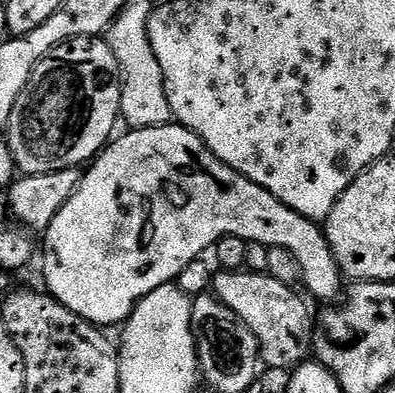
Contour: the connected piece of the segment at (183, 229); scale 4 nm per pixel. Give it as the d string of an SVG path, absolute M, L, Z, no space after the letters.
M168 125L165 127L150 127L140 131L131 129L126 133L128 135L121 136L122 134L120 134L114 141L108 142L107 146L95 156L90 166L83 171L83 180L79 182L77 189L69 197L69 201L65 201L65 205L61 205L57 217L53 217L53 221L48 225L45 234L42 236L41 259L43 255L43 279L47 282L45 287L63 307L69 308L70 311L81 316L85 322L93 323L100 329L111 329L107 327L113 326L114 323L119 323L118 325L126 324L136 303L141 302L145 297L149 297L149 293L153 293L153 289L161 289L161 285L176 282L181 269L185 269L185 265L189 265L197 258L206 256L214 248L215 244L220 239L225 238L226 235L241 237L247 244L266 243L268 247L289 249L293 253L293 257L297 257L302 286L307 286L308 292L306 291L306 294L312 300L315 298L335 301L340 298L345 287L345 279L339 270L337 261L331 255L324 228L316 220L307 219L301 213L289 209L280 199L273 197L273 193L261 189L261 185L249 181L241 173L237 173L229 165L225 165L225 161L218 159L207 148L205 141L201 141L201 137L197 137L197 133L193 133L188 127Z

